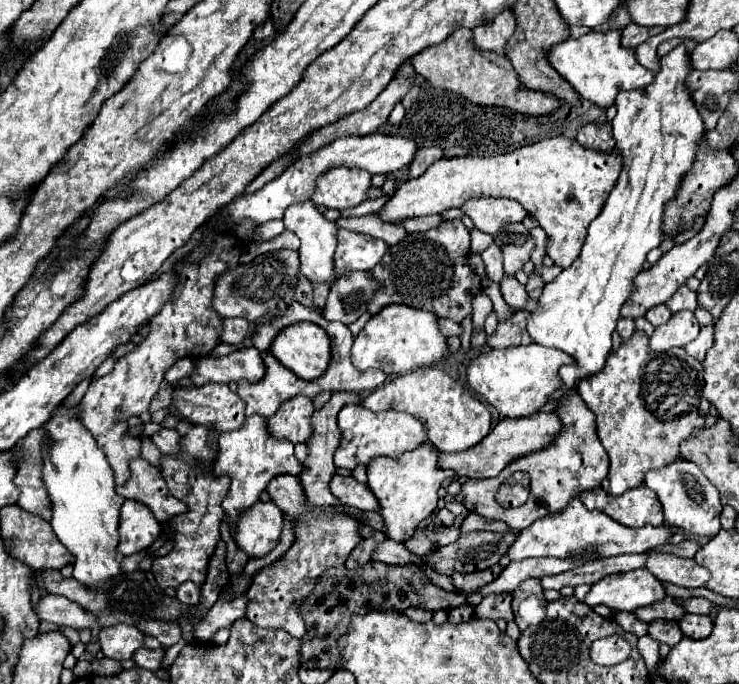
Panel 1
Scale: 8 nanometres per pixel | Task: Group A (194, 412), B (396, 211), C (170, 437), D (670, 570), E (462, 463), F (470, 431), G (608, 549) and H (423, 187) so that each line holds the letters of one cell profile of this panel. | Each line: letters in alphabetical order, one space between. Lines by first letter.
A
B H
C
D
E
F
G

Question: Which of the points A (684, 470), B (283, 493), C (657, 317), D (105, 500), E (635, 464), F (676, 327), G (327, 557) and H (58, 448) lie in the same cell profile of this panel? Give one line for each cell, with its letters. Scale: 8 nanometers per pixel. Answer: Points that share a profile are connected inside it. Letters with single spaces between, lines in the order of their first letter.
A
B G
C
D H
E
F

